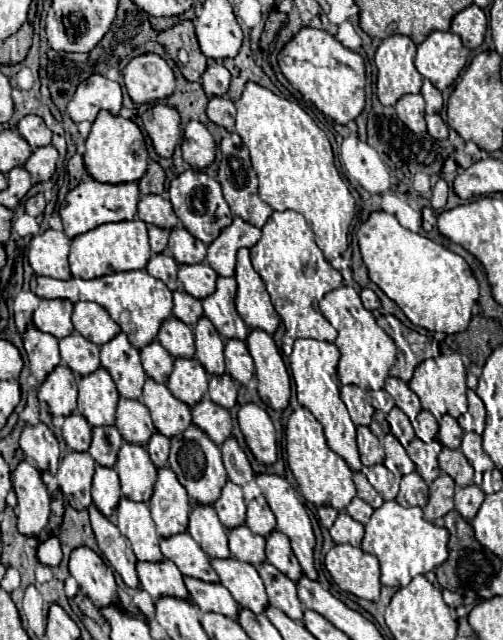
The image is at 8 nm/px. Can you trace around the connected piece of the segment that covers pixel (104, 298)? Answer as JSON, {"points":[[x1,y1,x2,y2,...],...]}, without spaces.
{"points":[[136,270,136,272,116,272,110,276,102,276,96,280,80,280,80,278,70,278,70,280,48,280,44,276,38,276,36,280,36,296,42,300,70,300,72,304,86,300,86,302,96,302,102,306,110,318,120,326,120,330,128,336,128,342,136,348,142,350,144,346,152,344,156,340,156,334,162,326,164,320,172,316,172,292,164,288,164,282,148,276,146,270]]}

